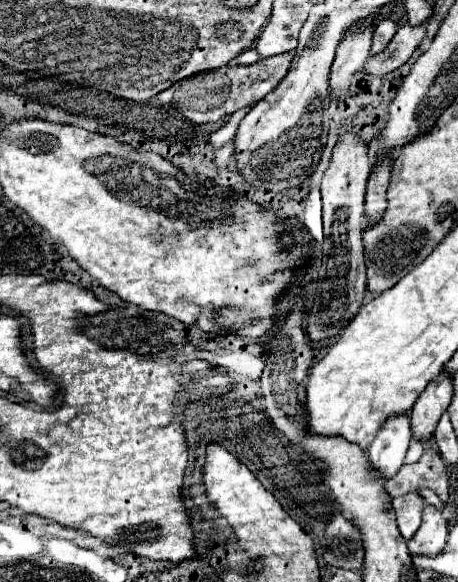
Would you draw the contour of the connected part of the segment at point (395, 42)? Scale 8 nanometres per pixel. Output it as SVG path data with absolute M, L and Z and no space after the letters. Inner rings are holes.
M409 23L399 27L399 31L391 39L391 43L385 47L385 51L371 55L363 71L369 75L387 75L399 69L413 55L413 51L421 45L425 29L427 29L427 23L421 27L411 27Z

